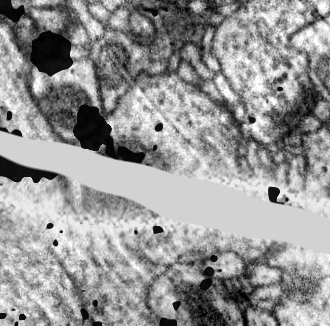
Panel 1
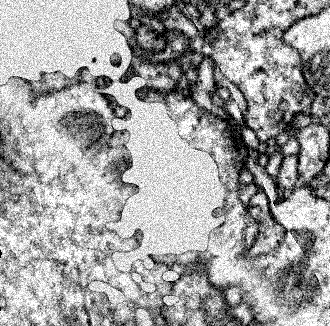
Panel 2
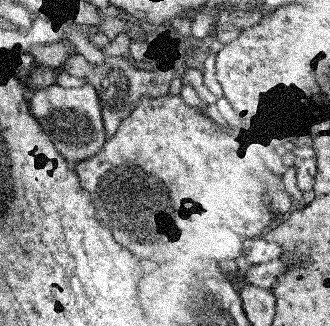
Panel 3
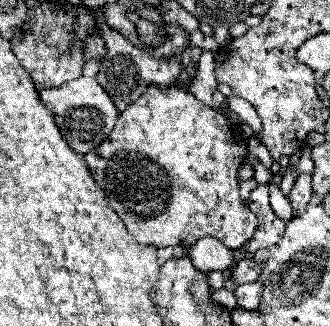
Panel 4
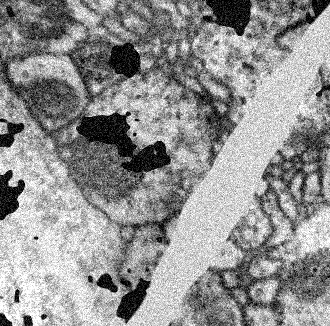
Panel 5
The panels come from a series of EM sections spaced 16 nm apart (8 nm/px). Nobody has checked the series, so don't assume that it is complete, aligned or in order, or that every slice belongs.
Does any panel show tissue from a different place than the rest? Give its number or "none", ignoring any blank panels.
none

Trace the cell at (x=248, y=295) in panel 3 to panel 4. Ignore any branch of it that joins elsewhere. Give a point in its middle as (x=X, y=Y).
(x=248, y=325)

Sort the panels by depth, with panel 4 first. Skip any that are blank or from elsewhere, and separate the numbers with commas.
4, 2, 5, 1, 3

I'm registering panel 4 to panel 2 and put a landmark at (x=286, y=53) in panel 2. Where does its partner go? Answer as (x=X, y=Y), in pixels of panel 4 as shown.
(x=300, y=71)

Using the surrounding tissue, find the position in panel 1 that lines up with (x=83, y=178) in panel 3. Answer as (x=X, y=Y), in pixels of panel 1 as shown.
(x=70, y=189)

